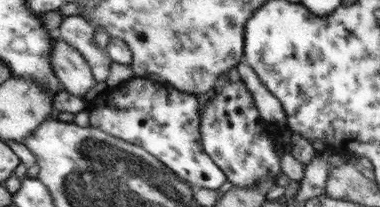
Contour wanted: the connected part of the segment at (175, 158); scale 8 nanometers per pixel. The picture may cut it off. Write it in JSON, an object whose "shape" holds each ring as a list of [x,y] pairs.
{"shape":[[[133,77],[124,84],[116,87],[100,87],[88,99],[89,125],[99,127],[109,135],[117,136],[129,143],[144,147],[145,151],[157,156],[173,173],[193,188],[216,190],[223,185],[225,174],[213,163],[213,160],[204,152],[201,143],[199,123],[198,97],[193,94],[181,93],[173,89],[171,84],[162,81],[149,81],[146,77]]]}

